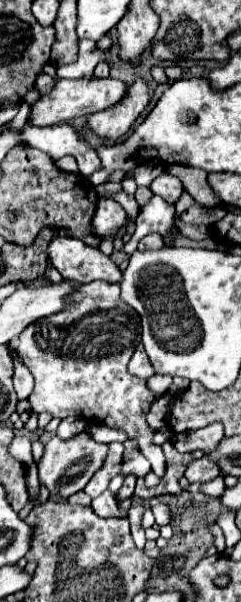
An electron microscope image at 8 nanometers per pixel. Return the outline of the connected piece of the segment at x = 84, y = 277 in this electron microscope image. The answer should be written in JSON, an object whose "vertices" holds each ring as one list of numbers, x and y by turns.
{"vertices":[[54,236,54,240,48,244,48,258,62,276,78,284,88,284,92,280,120,282,122,278,122,272,110,260,110,256,78,238]]}

